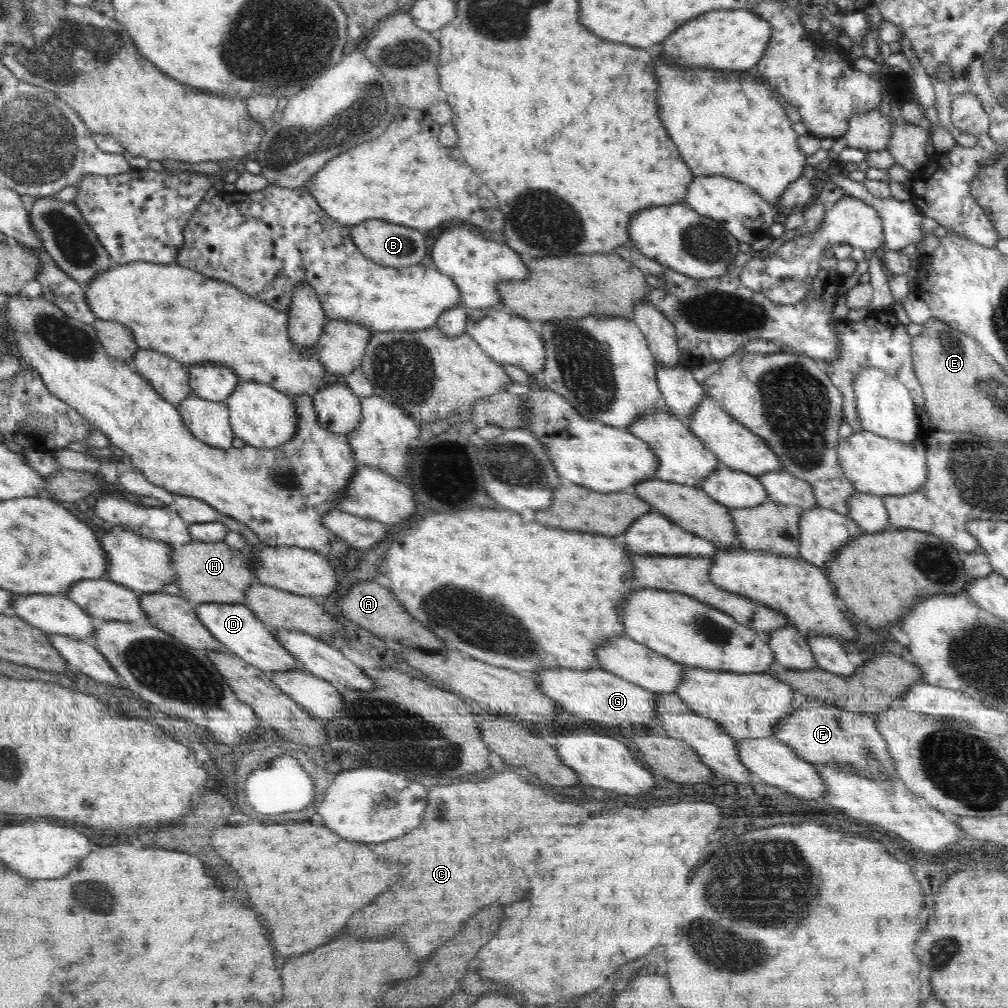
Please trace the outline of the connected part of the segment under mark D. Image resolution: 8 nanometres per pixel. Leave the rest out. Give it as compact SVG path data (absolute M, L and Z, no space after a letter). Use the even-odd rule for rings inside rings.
M206 602L195 605L194 608L202 624L220 641L220 644L226 646L230 653L234 653L248 664L265 672L304 671L304 664L284 648L274 632L268 630L264 621L256 617L243 602L224 604Z

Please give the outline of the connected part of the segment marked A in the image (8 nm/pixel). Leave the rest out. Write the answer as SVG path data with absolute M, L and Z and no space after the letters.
M375 581L360 582L360 584L353 584L350 586L348 595L343 596L338 600L338 608L340 608L341 614L347 619L350 619L356 625L360 625L370 633L375 634L378 637L387 636L390 639L397 641L401 648L414 648L421 649L423 651L446 651L446 644L440 639L434 632L428 627L422 625L420 621L414 619L404 607L400 606L400 601L396 599L392 591L389 588L384 587Z

